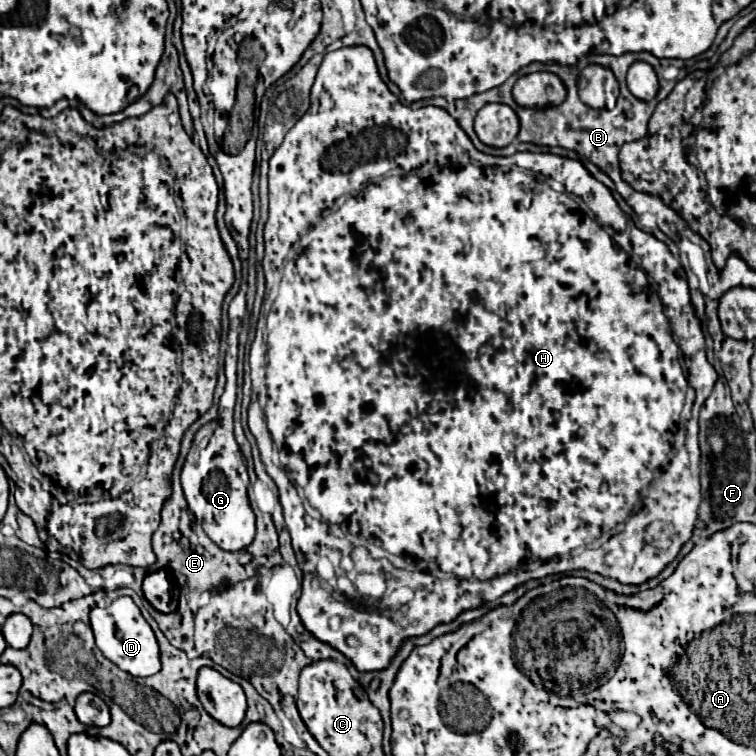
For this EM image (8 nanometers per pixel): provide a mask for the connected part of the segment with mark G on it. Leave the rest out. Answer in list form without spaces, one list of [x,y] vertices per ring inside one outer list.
[[[228,337],[228,353],[226,353],[226,389],[220,397],[218,417],[210,421],[208,425],[200,427],[196,433],[196,443],[192,441],[192,447],[188,451],[186,463],[182,467],[180,479],[184,497],[188,501],[190,511],[196,517],[196,523],[202,525],[206,535],[222,549],[226,551],[240,551],[248,547],[254,539],[256,527],[254,527],[254,511],[248,503],[246,487],[248,487],[248,473],[244,465],[242,451],[234,439],[232,429],[232,415],[234,415],[234,403],[236,403],[236,355],[238,355],[238,337]]]

